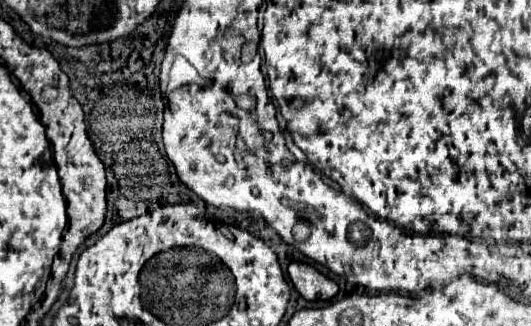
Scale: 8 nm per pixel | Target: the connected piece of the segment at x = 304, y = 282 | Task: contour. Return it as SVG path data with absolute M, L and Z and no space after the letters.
M291 262L289 278L305 300L329 300L339 292L339 286L331 278L305 262Z

